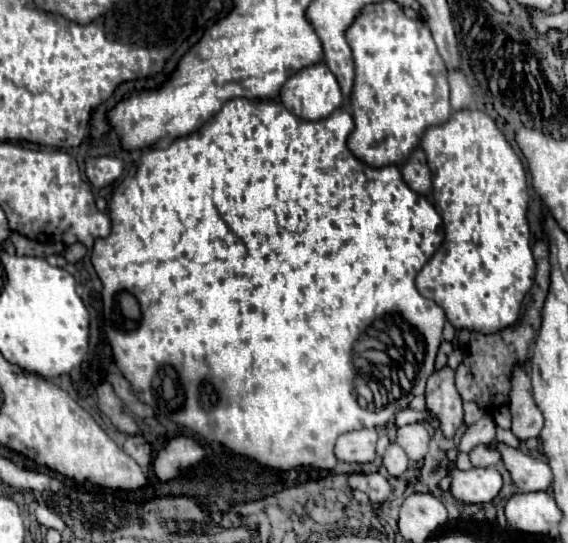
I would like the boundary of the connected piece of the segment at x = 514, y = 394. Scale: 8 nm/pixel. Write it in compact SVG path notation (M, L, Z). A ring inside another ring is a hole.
M525 366L517 368L513 372L511 378L511 402L509 402L509 410L513 416L513 426L511 432L519 438L519 440L529 440L529 438L537 438L543 426L543 416L539 412L539 408L533 402L531 396L531 380L527 376Z

